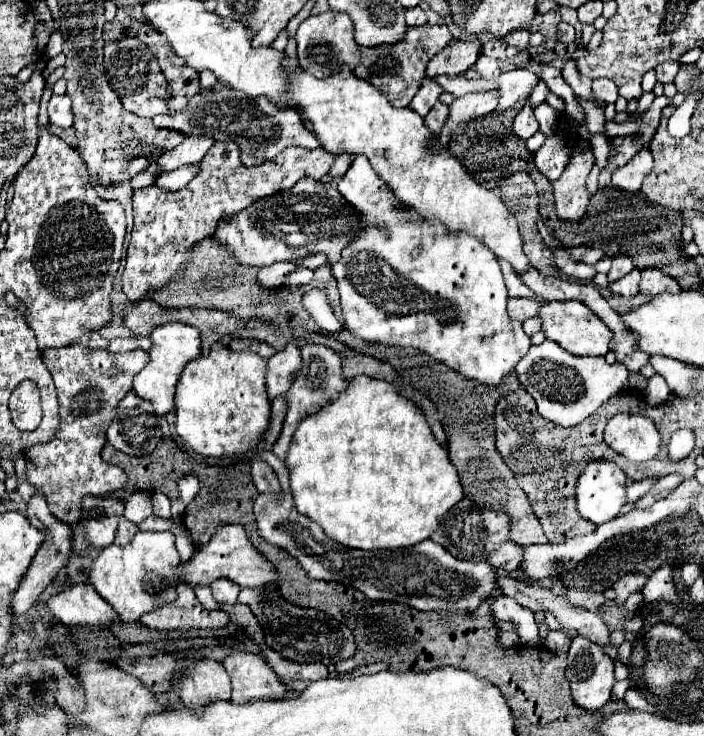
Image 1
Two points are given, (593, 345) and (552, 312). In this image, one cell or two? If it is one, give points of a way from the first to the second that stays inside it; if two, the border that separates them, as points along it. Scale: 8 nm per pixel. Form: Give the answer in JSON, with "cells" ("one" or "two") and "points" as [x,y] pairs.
{"cells":"one","points":[[576,330]]}

